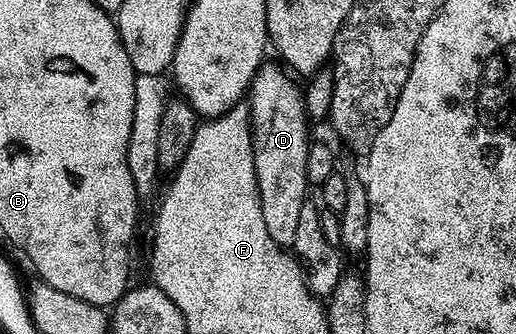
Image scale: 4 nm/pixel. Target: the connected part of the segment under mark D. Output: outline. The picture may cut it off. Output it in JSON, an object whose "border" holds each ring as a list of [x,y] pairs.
{"border":[[[265,61],[257,69],[246,96],[248,114],[252,116],[252,152],[262,221],[266,224],[266,233],[270,233],[270,241],[281,249],[291,249],[294,245],[298,216],[310,192],[306,177],[310,120],[304,111],[301,88],[296,88],[295,82],[297,80],[279,62]]]}

